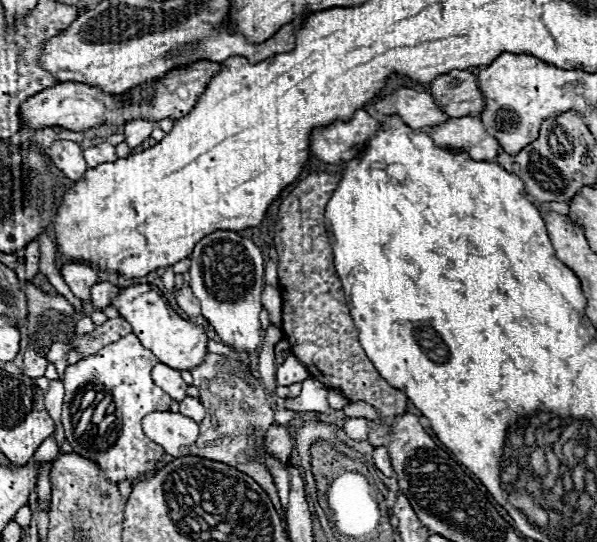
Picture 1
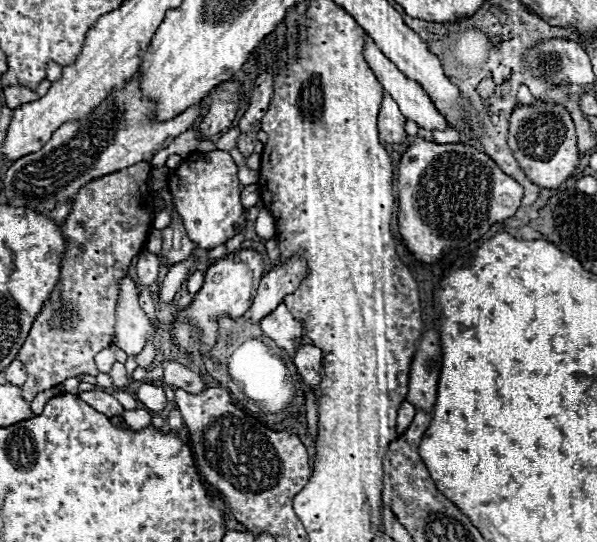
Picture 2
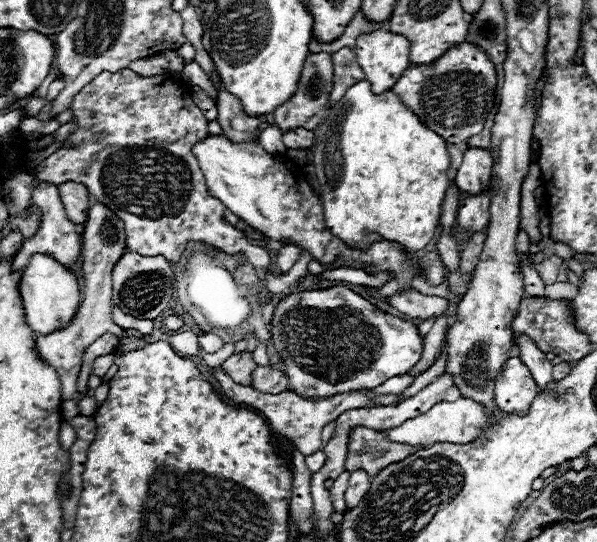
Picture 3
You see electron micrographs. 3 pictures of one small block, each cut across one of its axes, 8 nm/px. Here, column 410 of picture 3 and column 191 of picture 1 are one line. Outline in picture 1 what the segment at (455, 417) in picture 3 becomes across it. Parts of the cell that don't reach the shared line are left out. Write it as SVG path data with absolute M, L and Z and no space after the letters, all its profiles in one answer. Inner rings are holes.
M150 412L142 420L144 434L160 444L166 454L180 456L198 438L198 424L180 412Z

